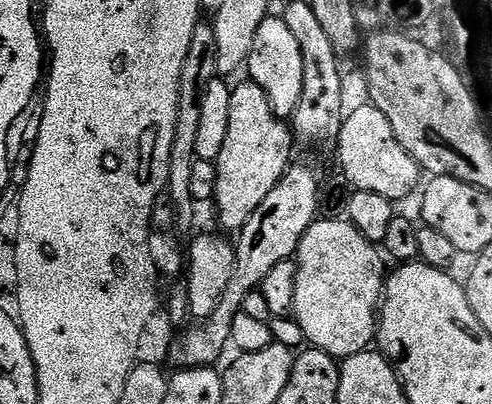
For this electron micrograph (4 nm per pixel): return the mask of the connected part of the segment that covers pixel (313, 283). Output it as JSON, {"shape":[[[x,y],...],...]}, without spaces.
{"shape":[[[320,217],[308,226],[294,262],[296,284],[291,314],[305,340],[315,350],[325,351],[337,361],[369,350],[376,337],[378,308],[386,282],[385,260],[377,244],[362,237],[347,218]]]}

